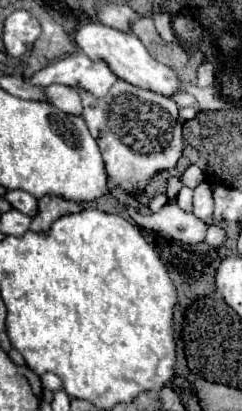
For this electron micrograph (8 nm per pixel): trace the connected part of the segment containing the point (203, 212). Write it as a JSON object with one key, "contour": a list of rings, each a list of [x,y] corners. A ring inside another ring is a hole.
{"contour":[[[203,182],[195,188],[193,204],[195,204],[193,214],[199,216],[201,220],[207,220],[207,224],[211,226],[213,224],[213,190],[211,190],[209,184]]]}

